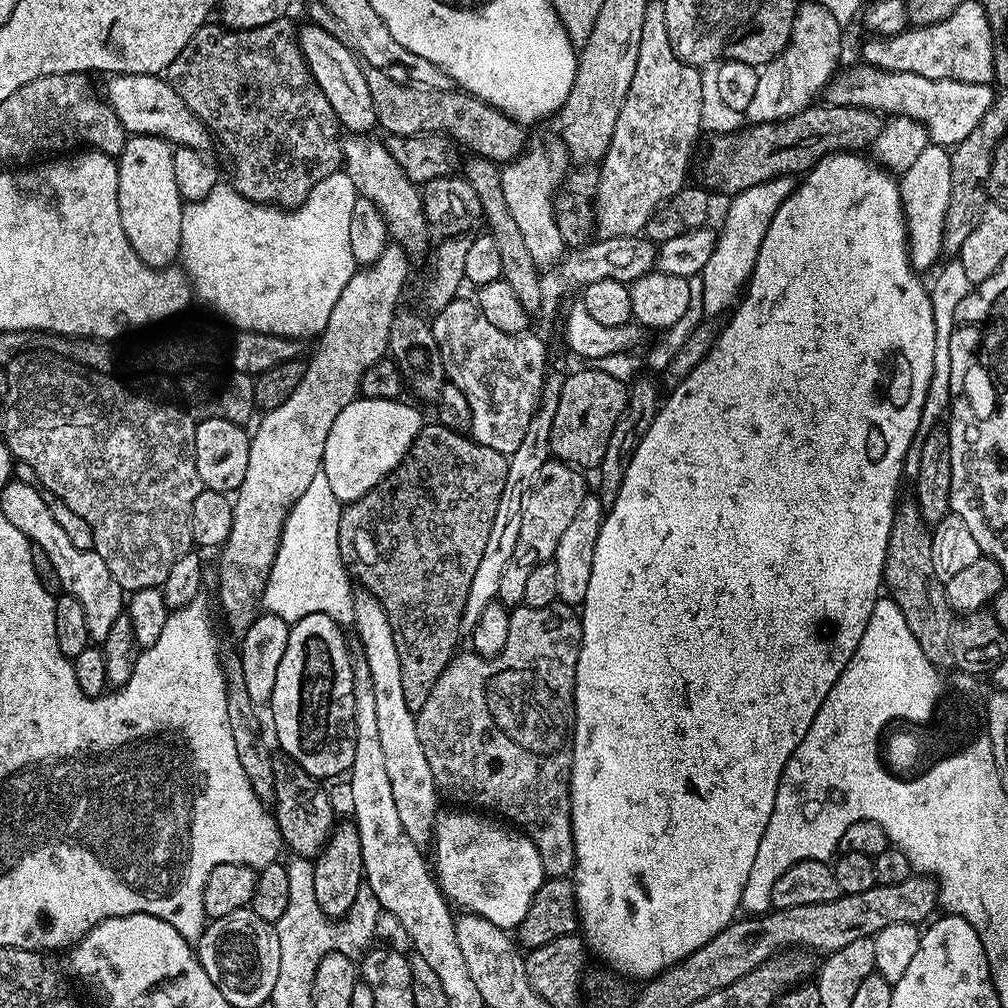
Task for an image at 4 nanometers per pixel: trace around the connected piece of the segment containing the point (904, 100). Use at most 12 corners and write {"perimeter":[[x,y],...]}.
{"perimeter":[[863,62],[827,103],[921,120],[955,146],[982,122],[991,83],[931,80]]}

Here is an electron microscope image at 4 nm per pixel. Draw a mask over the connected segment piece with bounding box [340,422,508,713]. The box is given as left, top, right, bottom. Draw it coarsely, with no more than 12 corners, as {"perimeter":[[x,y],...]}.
{"perimeter":[[439,422],[340,513],[414,713],[462,636],[508,456]]}

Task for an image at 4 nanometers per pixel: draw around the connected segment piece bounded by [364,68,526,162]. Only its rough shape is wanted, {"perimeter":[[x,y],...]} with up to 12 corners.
{"perimeter":[[364,73],[379,127],[440,132],[477,157],[519,156],[525,129],[463,90]]}

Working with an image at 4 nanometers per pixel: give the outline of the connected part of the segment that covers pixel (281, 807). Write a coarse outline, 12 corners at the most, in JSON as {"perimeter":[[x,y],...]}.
{"perimeter":[[305,768],[275,769],[283,843],[316,858],[332,800]]}

